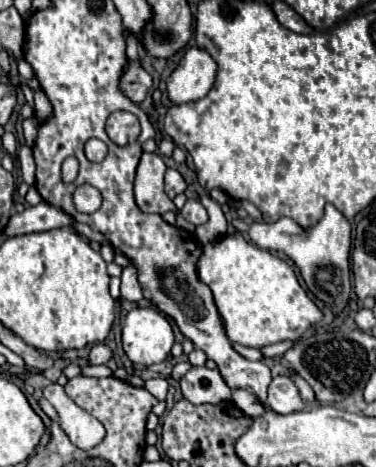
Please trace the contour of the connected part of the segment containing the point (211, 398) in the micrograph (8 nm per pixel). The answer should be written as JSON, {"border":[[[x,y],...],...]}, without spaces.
{"border":[[[192,367],[180,379],[180,389],[182,395],[194,405],[202,403],[216,405],[222,401],[230,401],[232,397],[232,391],[220,377],[218,369],[208,369],[208,367]]]}

